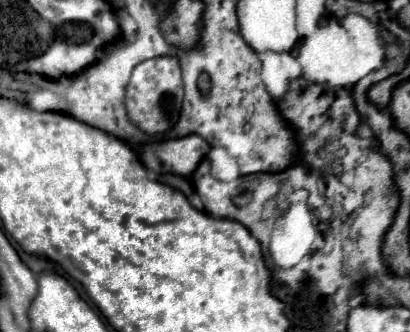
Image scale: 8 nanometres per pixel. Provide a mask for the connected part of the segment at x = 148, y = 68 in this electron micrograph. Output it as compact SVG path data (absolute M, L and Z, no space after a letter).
M164 55L164 57L154 57L148 61L142 61L134 73L132 79L128 83L126 89L126 109L130 119L148 135L156 135L156 133L164 133L166 129L170 129L180 115L180 107L182 107L182 69L180 69L180 61L176 55Z

